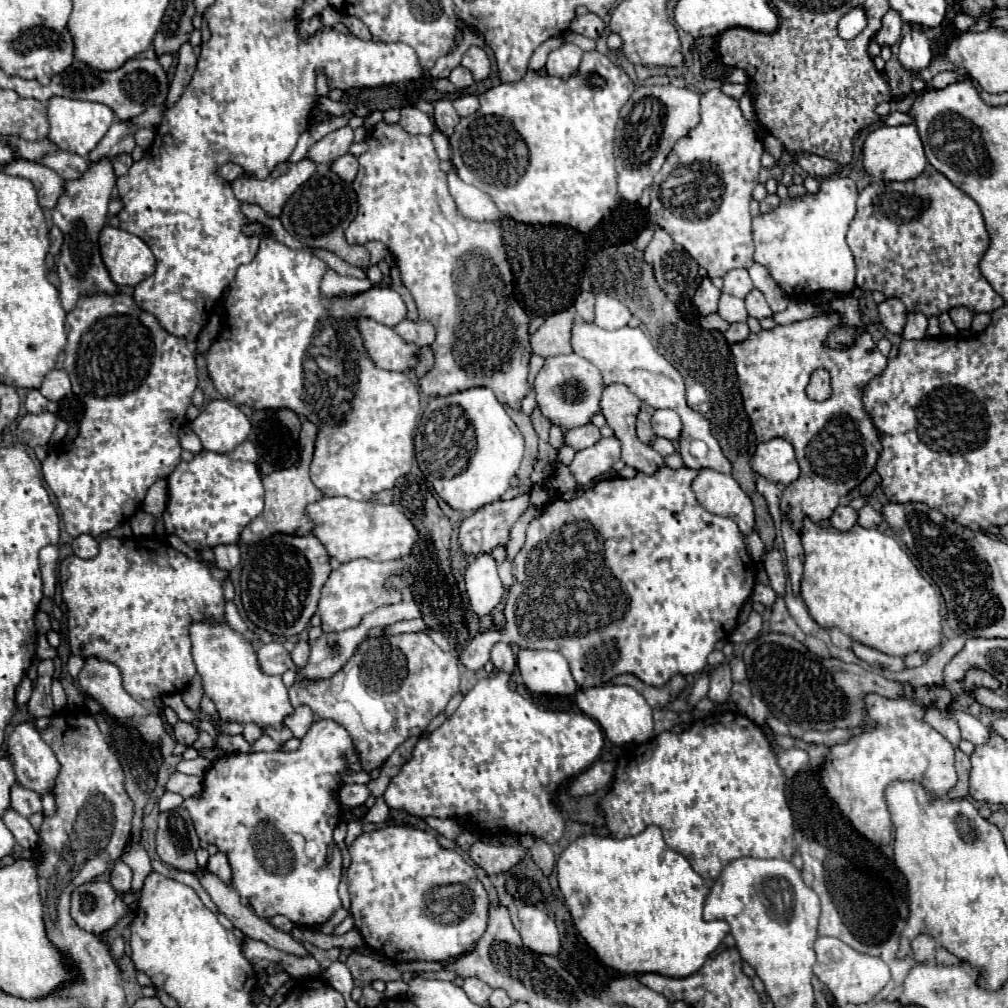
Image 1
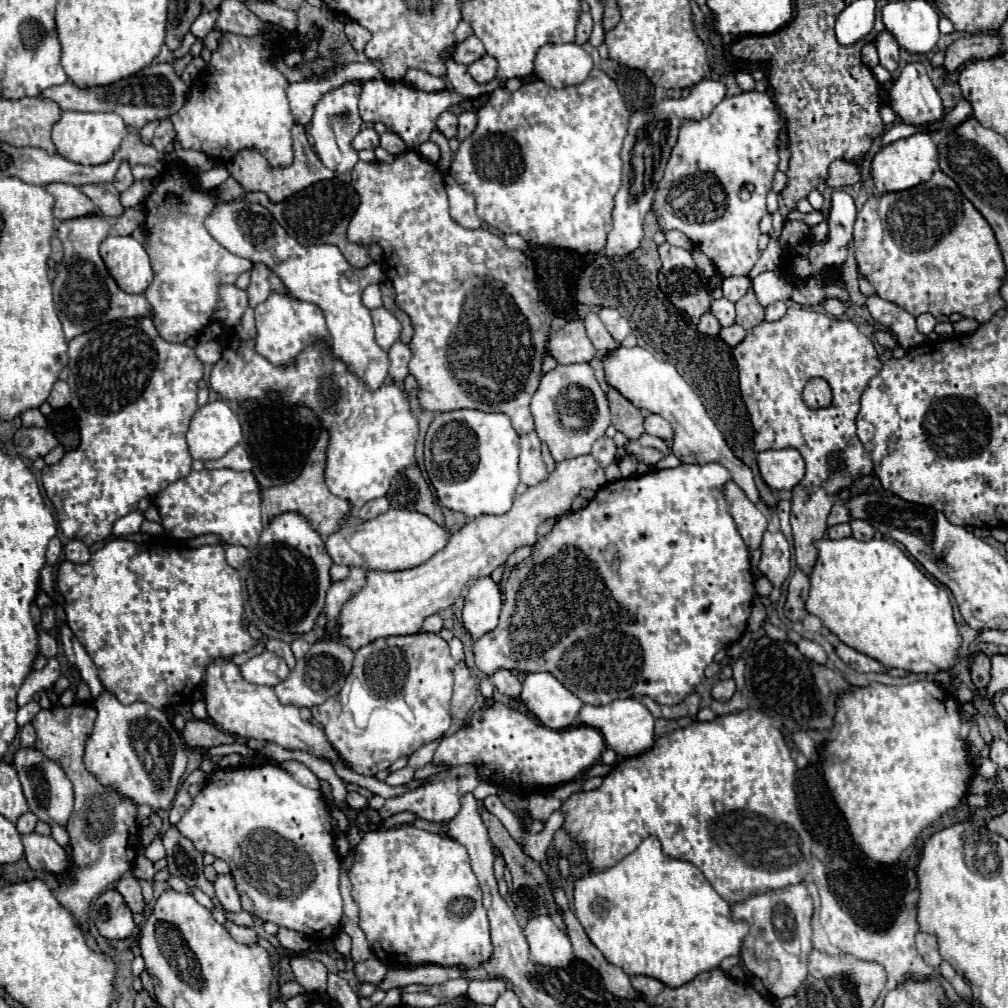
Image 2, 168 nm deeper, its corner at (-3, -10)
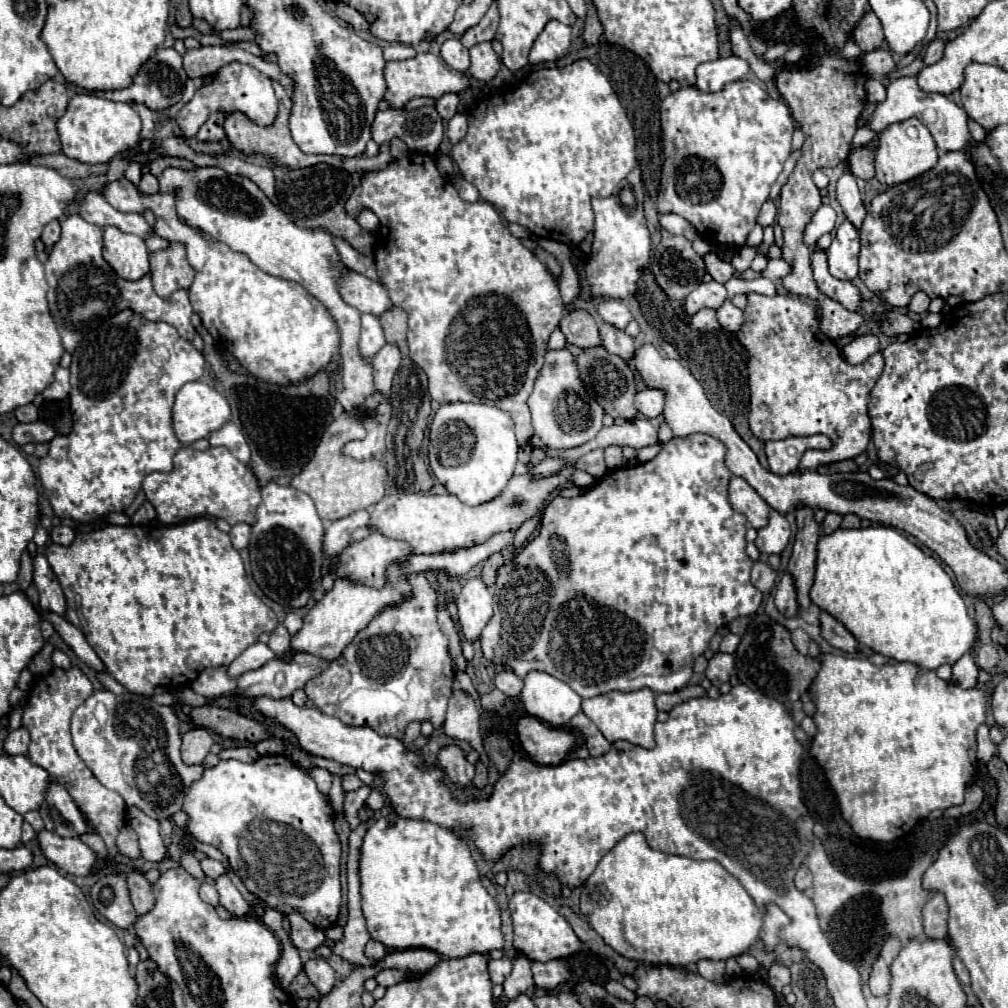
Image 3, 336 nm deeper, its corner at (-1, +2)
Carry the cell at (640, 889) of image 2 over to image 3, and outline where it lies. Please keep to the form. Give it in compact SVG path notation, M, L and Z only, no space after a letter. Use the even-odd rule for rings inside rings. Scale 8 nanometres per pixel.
M633 832L627 834L625 838L621 838L597 864L595 872L587 878L585 882L585 892L581 892L581 914L587 918L587 922L593 926L593 930L605 940L607 946L611 946L617 954L625 956L625 958L633 958L639 962L647 962L647 964L671 964L671 966L687 966L687 964L697 964L699 960L727 960L727 958L735 958L739 954L743 954L745 950L749 950L757 940L759 940L759 930L763 926L763 914L759 912L759 908L755 908L755 902L751 900L751 896L745 892L745 888L741 886L741 882L731 876L717 860L691 860L685 856L673 856L673 854L665 854L659 850L653 850L647 842L645 836L641 832Z

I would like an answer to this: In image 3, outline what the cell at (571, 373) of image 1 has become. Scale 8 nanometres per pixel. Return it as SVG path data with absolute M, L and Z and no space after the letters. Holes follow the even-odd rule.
M565 348L547 350L545 364L529 396L529 408L533 416L535 434L549 448L575 448L597 436L603 428L603 408L587 394L583 382L579 380L579 370L575 368L573 354Z

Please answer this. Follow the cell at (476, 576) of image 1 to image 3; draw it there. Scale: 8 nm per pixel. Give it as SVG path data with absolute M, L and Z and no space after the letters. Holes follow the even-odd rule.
M471 578L457 596L457 616L465 640L475 642L493 616L493 596L481 578Z

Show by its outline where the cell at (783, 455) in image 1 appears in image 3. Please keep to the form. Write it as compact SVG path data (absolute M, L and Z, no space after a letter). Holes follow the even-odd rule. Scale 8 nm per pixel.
M815 434L815 436L807 436L807 438L791 436L785 440L777 440L777 442L765 442L769 470L775 474L795 472L795 468L799 468L799 460L805 450L809 450L809 448L829 450L831 444L833 444L831 438L825 434Z

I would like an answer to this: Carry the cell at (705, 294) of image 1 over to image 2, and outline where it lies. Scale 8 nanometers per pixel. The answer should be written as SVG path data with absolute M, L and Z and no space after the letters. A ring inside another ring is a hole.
M707 310L707 312L701 316L699 324L697 324L697 332L707 334L707 336L717 336L717 334L719 334L719 330L721 330L719 320L713 316L713 312L711 312L711 310Z

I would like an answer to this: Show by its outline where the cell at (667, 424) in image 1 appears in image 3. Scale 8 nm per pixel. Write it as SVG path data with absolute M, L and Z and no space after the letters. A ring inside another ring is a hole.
M643 388L635 394L635 406L647 418L655 418L663 412L663 406L665 406L663 392L657 388Z

